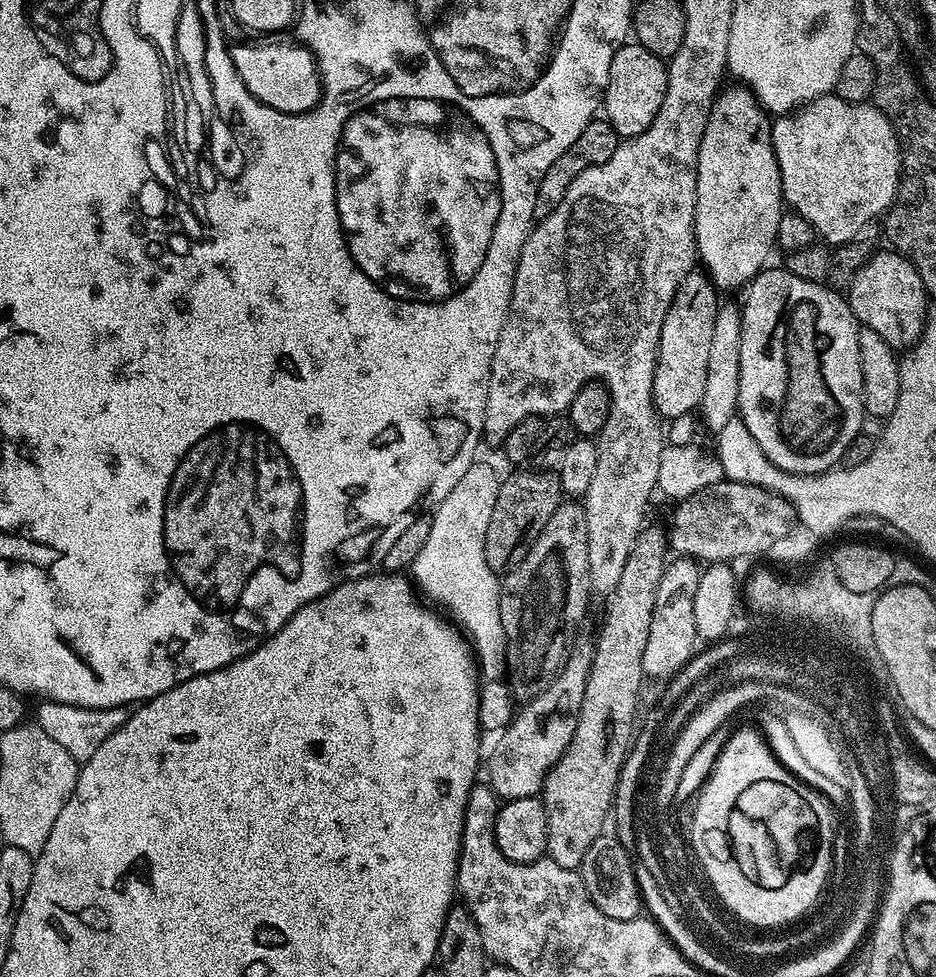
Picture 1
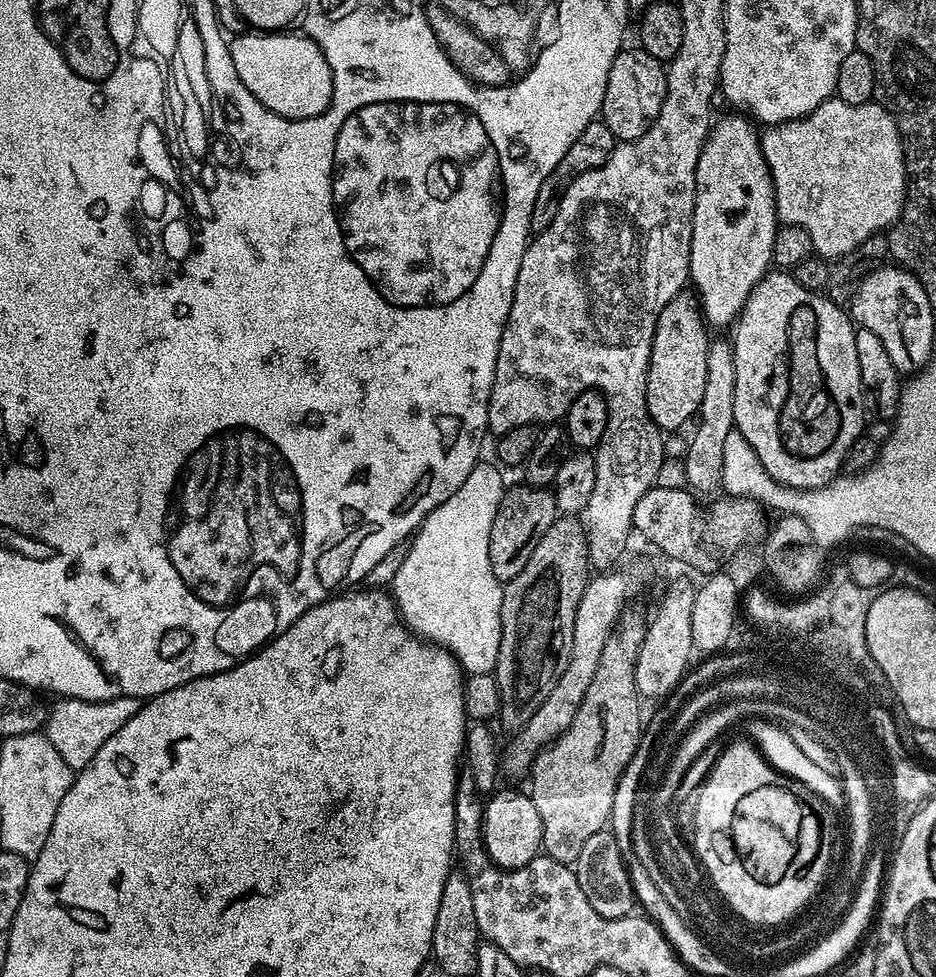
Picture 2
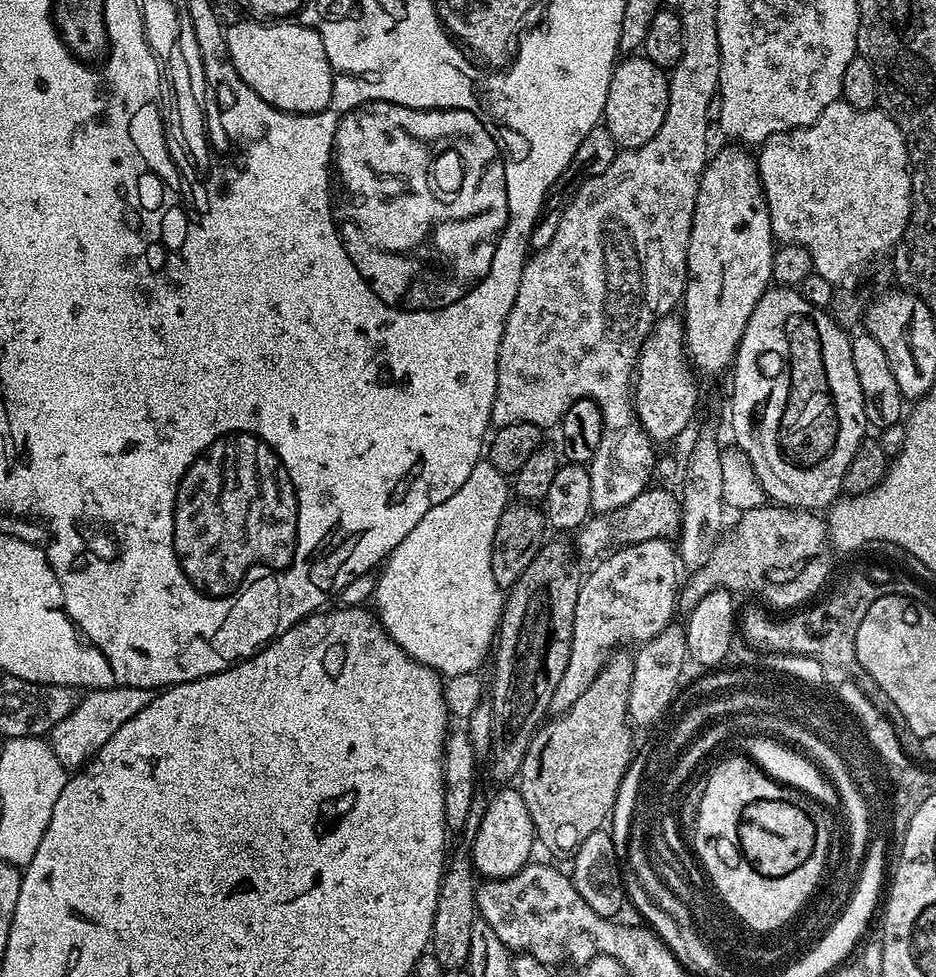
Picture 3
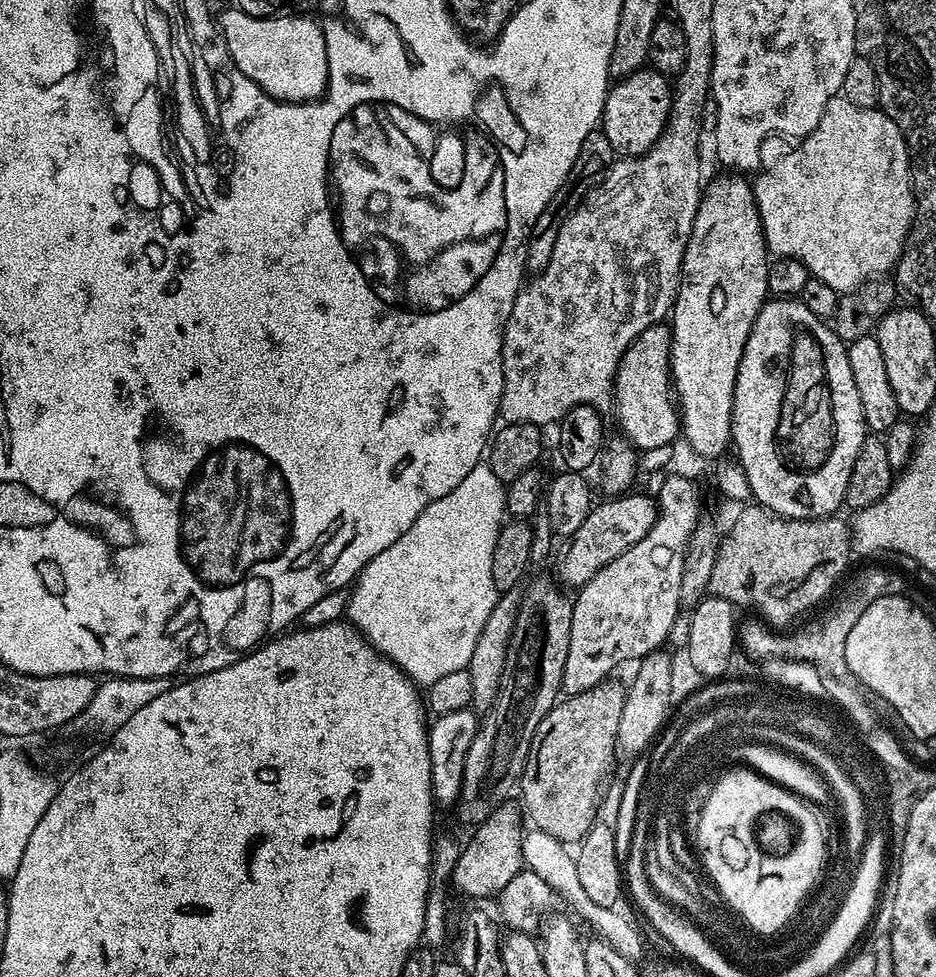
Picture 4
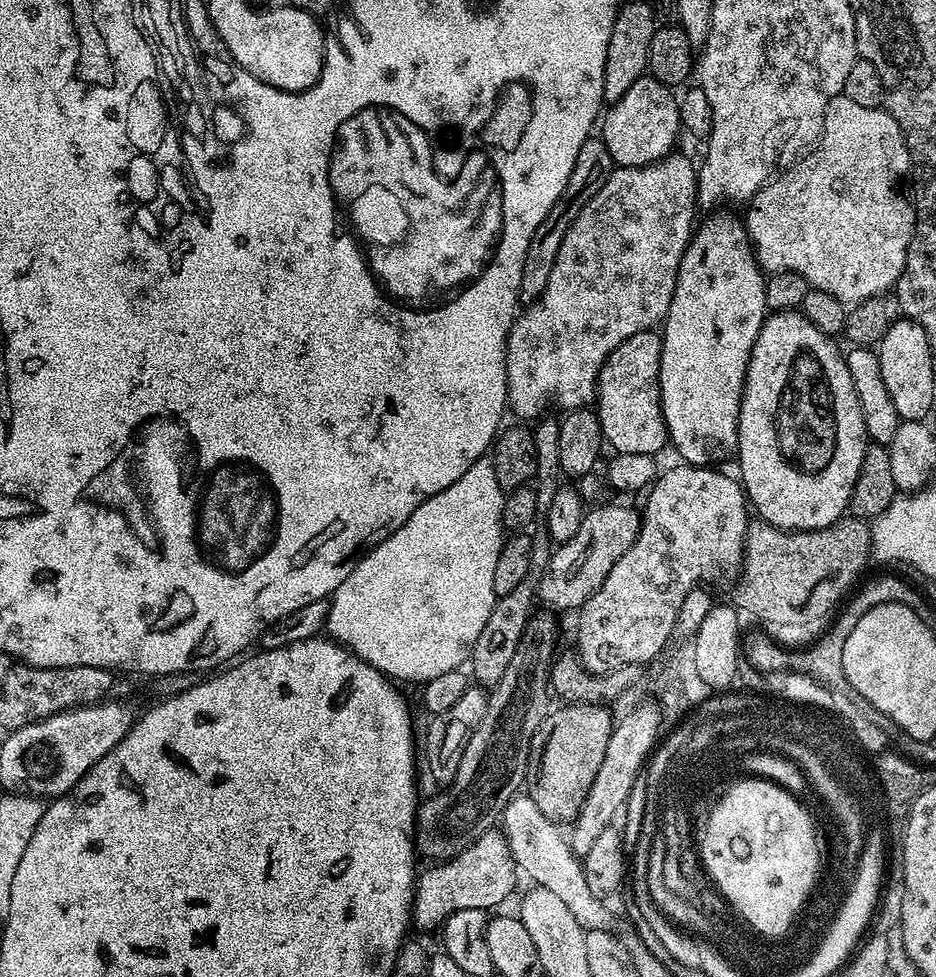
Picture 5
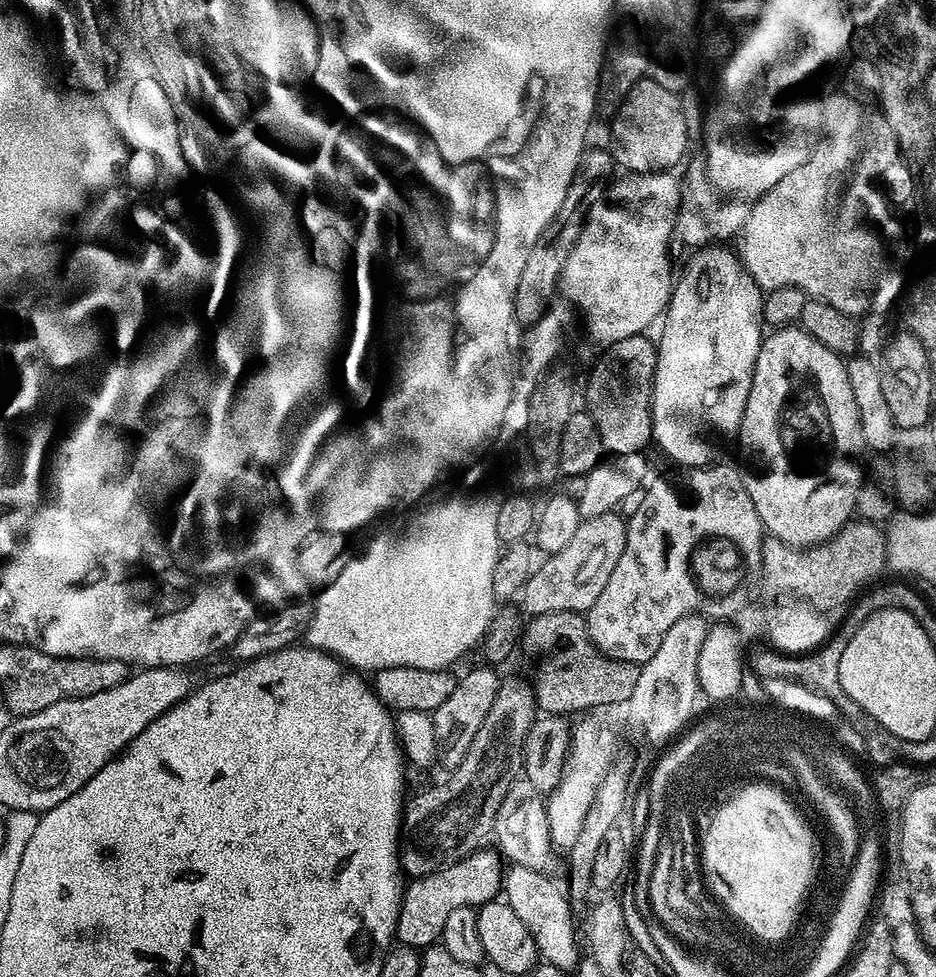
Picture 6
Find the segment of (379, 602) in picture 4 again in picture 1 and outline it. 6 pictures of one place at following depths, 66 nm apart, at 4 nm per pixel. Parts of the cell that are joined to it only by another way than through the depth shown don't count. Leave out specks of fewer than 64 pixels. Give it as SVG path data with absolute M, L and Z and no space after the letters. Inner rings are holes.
M473 462L470 466L470 470L466 470L466 474L462 474L458 486L454 486L454 490L450 490L450 494L446 494L444 501L436 505L430 516L430 534L426 534L426 542L422 542L422 548L418 550L418 554L413 560L410 567L410 574L413 576L411 576L411 579L414 581L417 589L420 587L434 603L441 604L441 606L460 623L461 630L459 629L459 631L466 637L467 643L474 653L474 660L478 665L479 671L481 673L484 671L485 673L483 675L489 680L499 680L506 672L504 662L504 631L502 630L502 614L500 613L500 585L502 580L494 570L490 570L490 566L486 562L486 526L490 526L490 514L494 510L494 498L498 498L498 490L500 489L502 480L501 477L496 477L496 472L490 465L480 463L481 462Z

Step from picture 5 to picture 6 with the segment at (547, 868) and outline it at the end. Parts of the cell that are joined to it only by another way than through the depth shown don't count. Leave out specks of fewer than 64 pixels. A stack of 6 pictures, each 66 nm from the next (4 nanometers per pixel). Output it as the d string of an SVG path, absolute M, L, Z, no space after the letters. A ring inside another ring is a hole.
M521 778L514 786L510 786L506 798L502 798L502 806L498 806L492 830L497 844L495 847L509 865L526 866L535 872L547 869L554 855L548 826L548 806L545 797L531 780Z

